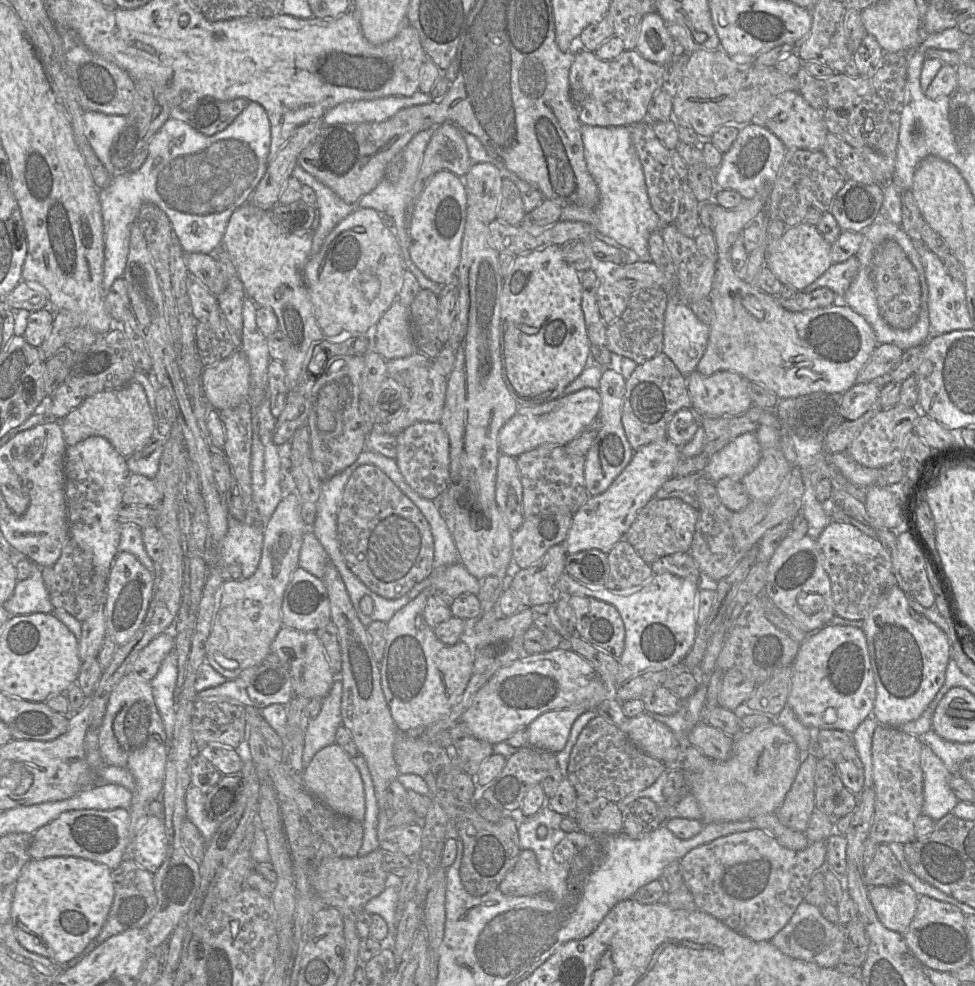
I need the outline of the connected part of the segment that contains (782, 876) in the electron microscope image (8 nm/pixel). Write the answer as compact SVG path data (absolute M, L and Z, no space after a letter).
M756 828L719 837L689 851L681 860L682 876L699 910L721 921L734 932L753 940L772 939L805 900L812 875L826 861L826 841L810 842L803 850L783 847L766 831Z

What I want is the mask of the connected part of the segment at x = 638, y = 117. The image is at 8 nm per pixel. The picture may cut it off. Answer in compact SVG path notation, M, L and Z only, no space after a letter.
M582 48L570 68L573 104L582 125L599 127L632 126L647 120L649 104L662 87L667 66L644 59L635 49L624 50L614 60L601 60Z

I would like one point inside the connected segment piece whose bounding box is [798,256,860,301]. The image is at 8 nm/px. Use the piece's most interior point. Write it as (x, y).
(838, 277)

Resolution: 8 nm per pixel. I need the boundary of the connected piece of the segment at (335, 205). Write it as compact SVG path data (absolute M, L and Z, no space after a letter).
M296 165L294 176L302 185L312 188L317 197L316 209L319 214L319 225L312 234L310 257L316 255L328 234L335 226L351 214L357 205L350 205L339 198L330 188Z

